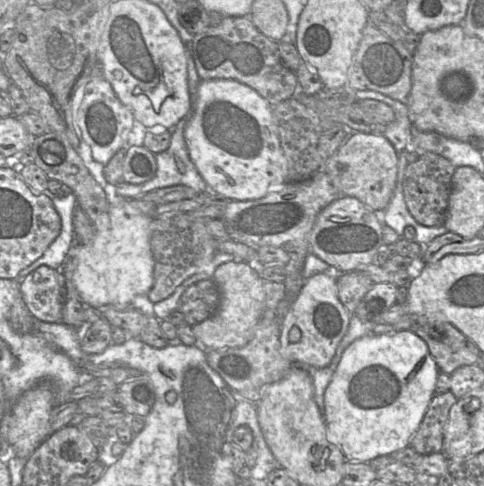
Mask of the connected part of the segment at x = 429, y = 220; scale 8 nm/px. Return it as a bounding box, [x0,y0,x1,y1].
[403,152,456,226]

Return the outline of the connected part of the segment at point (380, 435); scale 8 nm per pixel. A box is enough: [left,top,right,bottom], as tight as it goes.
[324,331,438,463]

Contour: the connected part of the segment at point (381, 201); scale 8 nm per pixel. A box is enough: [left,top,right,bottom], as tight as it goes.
[325,132,398,210]

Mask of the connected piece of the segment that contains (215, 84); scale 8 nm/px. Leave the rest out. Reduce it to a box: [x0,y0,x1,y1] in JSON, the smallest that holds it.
[184,79,288,201]

